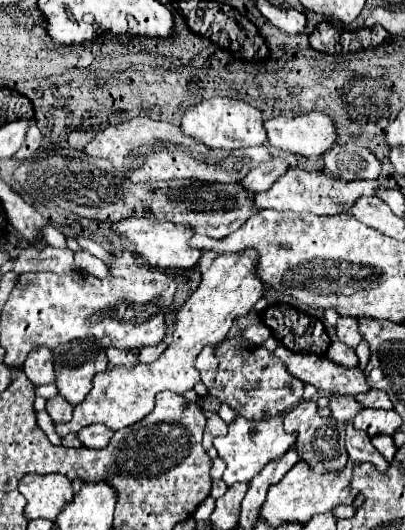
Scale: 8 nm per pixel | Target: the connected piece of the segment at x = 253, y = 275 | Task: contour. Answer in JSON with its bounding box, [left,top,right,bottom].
[55,249,265,437]

